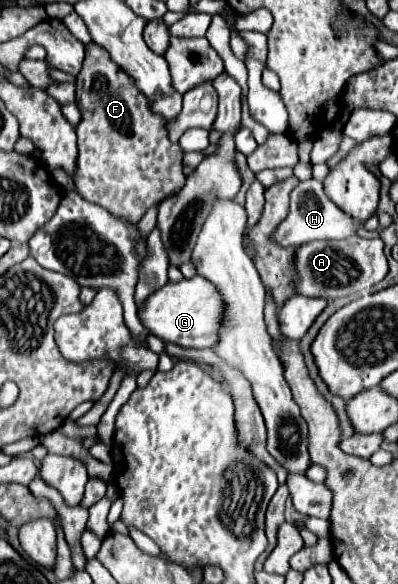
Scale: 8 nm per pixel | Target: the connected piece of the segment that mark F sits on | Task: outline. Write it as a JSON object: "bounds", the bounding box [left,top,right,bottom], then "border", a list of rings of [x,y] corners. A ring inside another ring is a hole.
{"bounds":[74,44,186,220],"border":[[[86,44],[84,66],[76,80],[76,104],[82,110],[82,122],[76,126],[78,134],[78,160],[74,170],[74,184],[78,194],[88,200],[120,214],[120,218],[140,220],[146,210],[170,194],[176,194],[186,178],[182,174],[182,152],[170,152],[172,142],[164,126],[164,118],[150,108],[150,100],[136,88],[134,80],[112,62],[108,50],[102,50],[100,44]]]}

